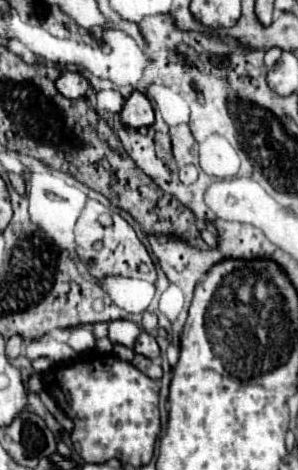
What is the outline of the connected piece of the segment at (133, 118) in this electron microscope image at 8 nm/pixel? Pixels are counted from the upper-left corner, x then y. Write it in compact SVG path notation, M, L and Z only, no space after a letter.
M132 92L132 96L124 102L124 108L120 112L120 120L126 126L142 128L154 124L154 110L150 100L142 92Z

